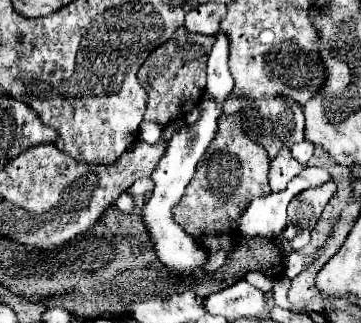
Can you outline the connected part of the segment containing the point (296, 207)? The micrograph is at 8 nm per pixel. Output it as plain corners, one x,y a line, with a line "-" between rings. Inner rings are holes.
325,182
323,186
315,186
299,192
289,202
289,208
287,208
289,222
299,230
311,230
317,224
323,208
327,206
333,194
335,194
333,182

